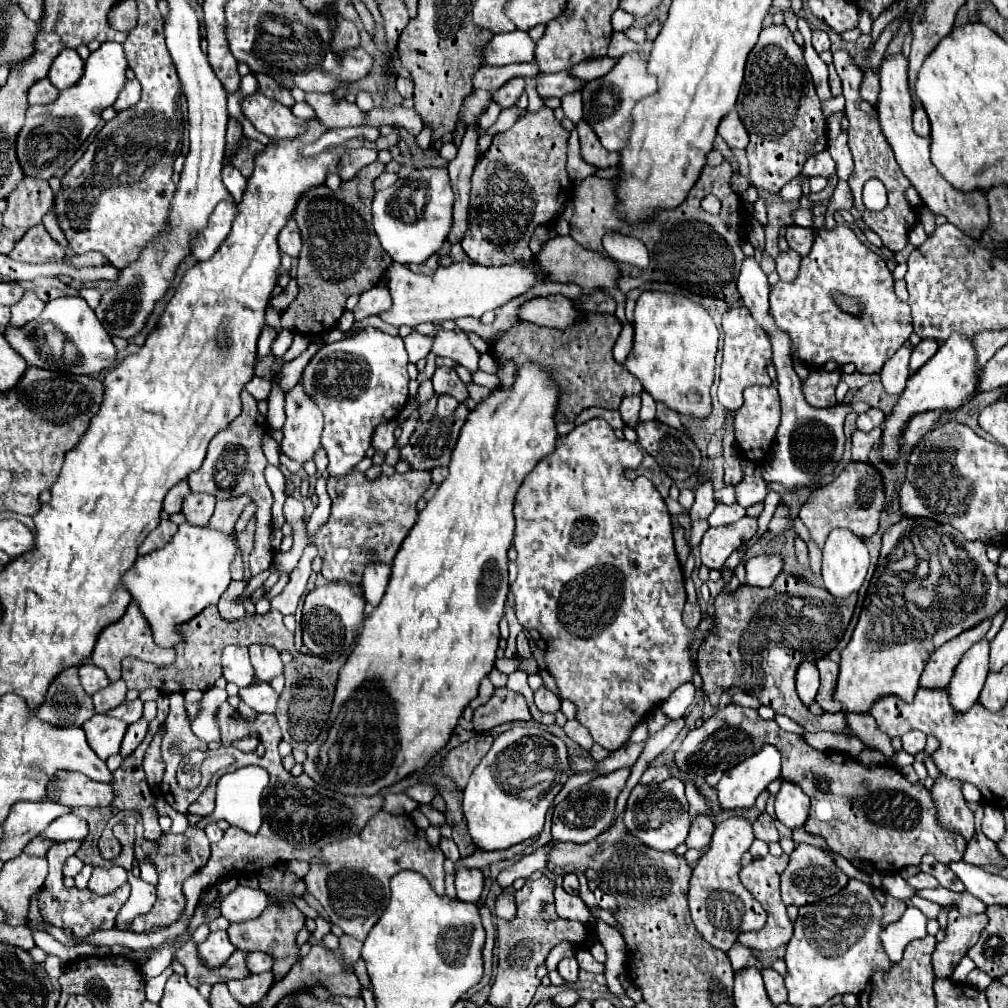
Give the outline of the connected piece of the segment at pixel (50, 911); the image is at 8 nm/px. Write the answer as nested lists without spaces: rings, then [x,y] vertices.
[[[65,841],[59,845],[53,845],[51,851],[47,853],[47,861],[49,861],[49,875],[45,879],[45,885],[39,893],[39,909],[45,921],[57,925],[57,927],[93,927],[93,931],[99,929],[113,929],[115,927],[115,917],[119,913],[119,909],[125,905],[125,901],[129,899],[129,883],[125,883],[121,889],[117,889],[115,893],[109,895],[95,895],[89,891],[79,891],[77,887],[67,889],[63,885],[63,861],[71,855],[75,855],[75,851],[81,847],[83,841]]]

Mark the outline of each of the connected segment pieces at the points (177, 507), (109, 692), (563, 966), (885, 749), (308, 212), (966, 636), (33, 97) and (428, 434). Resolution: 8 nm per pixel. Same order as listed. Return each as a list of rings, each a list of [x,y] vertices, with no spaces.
[[[181,481],[179,485],[175,485],[169,493],[167,493],[167,497],[165,497],[165,501],[163,501],[163,509],[169,513],[169,515],[173,515],[173,513],[179,513],[181,511],[181,505],[183,505],[183,499],[189,495],[189,485],[187,485],[187,481]]]
[[[121,679],[115,683],[109,683],[105,689],[97,691],[93,695],[95,713],[107,713],[107,711],[119,707],[125,701],[125,693],[127,693],[127,685]]]
[[[565,957],[559,961],[557,965],[559,975],[567,981],[567,983],[575,983],[577,981],[577,973],[579,973],[579,965],[575,961],[575,957]]]
[[[847,713],[847,715],[845,715],[845,719],[847,719],[849,729],[851,729],[851,731],[855,731],[855,735],[857,735],[857,737],[861,737],[867,745],[871,745],[871,747],[879,749],[887,759],[891,759],[891,765],[895,767],[895,763],[893,763],[895,749],[893,749],[893,745],[891,745],[891,741],[889,741],[889,737],[887,737],[883,731],[879,731],[879,727],[875,725],[875,719],[873,719],[871,715]]]
[[[373,161],[353,179],[341,181],[337,191],[331,191],[327,185],[319,185],[319,189],[309,189],[299,199],[295,209],[295,221],[303,239],[297,271],[299,295],[281,313],[283,329],[309,335],[319,335],[333,329],[345,311],[347,297],[377,285],[393,263],[391,257],[383,253],[383,247],[371,229],[373,179],[379,177],[383,169],[383,163]]]
[[[991,619],[979,623],[973,629],[963,631],[959,637],[947,641],[945,645],[941,645],[929,659],[919,685],[923,689],[945,689],[949,685],[949,679],[953,677],[953,671],[957,667],[957,663],[961,661],[963,653],[975,645],[975,641],[981,641],[985,637],[985,633],[989,631]]]
[[[41,79],[29,89],[29,105],[47,105],[57,97],[59,97],[59,91],[51,85],[49,79]]]
[[[459,405],[451,417],[417,425],[409,443],[401,449],[401,459],[409,461],[413,469],[447,467],[467,413],[467,407]]]

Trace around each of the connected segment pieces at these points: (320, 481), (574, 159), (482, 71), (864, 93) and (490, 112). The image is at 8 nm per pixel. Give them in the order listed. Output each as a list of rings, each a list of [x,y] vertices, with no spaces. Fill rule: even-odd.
[[[319,475],[317,477],[317,483],[315,483],[315,493],[319,497],[319,503],[315,507],[315,511],[311,513],[309,517],[309,529],[315,531],[319,529],[321,525],[325,525],[325,521],[329,519],[329,511],[331,511],[331,499],[327,495],[327,489],[325,489],[325,479]]]
[[[571,131],[571,137],[569,137],[569,161],[567,161],[567,173],[571,177],[573,183],[579,183],[583,181],[585,177],[593,175],[597,171],[597,167],[585,163],[579,155],[579,137],[577,137],[577,131]]]
[[[515,63],[515,65],[503,65],[503,67],[481,65],[473,75],[473,87],[475,89],[497,91],[511,77],[531,77],[531,75],[537,75],[537,73],[539,71],[533,63]]]
[[[863,71],[859,97],[863,101],[869,101],[871,105],[875,105],[877,103],[877,95],[879,95],[879,75],[877,75],[877,71]]]
[[[491,103],[489,105],[489,109],[481,115],[481,119],[479,119],[479,125],[483,127],[483,129],[489,129],[495,121],[497,121],[497,117],[499,117],[499,113],[501,113],[501,107],[497,105],[497,103]]]

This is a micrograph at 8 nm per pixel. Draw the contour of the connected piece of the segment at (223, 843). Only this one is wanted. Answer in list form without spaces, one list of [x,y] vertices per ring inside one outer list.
[[[223,703],[221,711],[219,711],[219,727],[221,727],[221,739],[223,741],[237,741],[237,739],[243,739],[249,735],[259,735],[259,739],[265,747],[265,755],[255,757],[255,765],[261,765],[267,769],[267,773],[271,777],[269,785],[275,785],[275,787],[269,789],[269,815],[267,815],[265,823],[261,825],[261,831],[255,835],[249,835],[249,833],[243,833],[243,829],[229,827],[225,831],[223,839],[213,845],[213,853],[211,853],[209,863],[183,883],[187,907],[181,915],[181,919],[189,919],[193,915],[203,889],[213,887],[227,873],[237,875],[237,873],[245,871],[245,867],[251,867],[253,863],[255,865],[261,863],[261,867],[281,863],[281,861],[305,861],[309,865],[311,863],[325,865],[323,859],[319,857],[321,847],[325,847],[325,843],[329,843],[329,841],[341,839],[341,833],[343,835],[359,833],[367,825],[367,821],[383,807],[383,795],[349,797],[349,795],[333,793],[329,789],[319,787],[305,773],[301,773],[295,779],[289,771],[285,771],[278,752],[278,745],[282,738],[275,715],[259,713],[253,721],[245,721],[237,713],[237,709],[233,709],[229,703]]]

